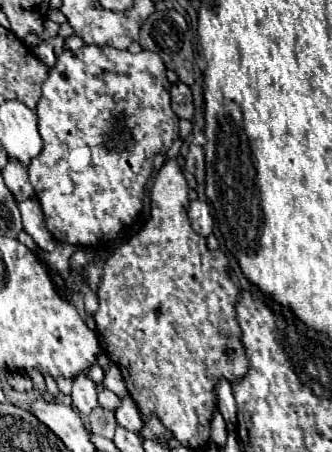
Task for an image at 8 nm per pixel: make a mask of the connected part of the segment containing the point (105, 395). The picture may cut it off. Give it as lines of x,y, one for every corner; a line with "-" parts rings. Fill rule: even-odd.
97,384
97,392
99,392
99,406
105,410
117,410
121,406
121,398
109,390
105,390
101,384

